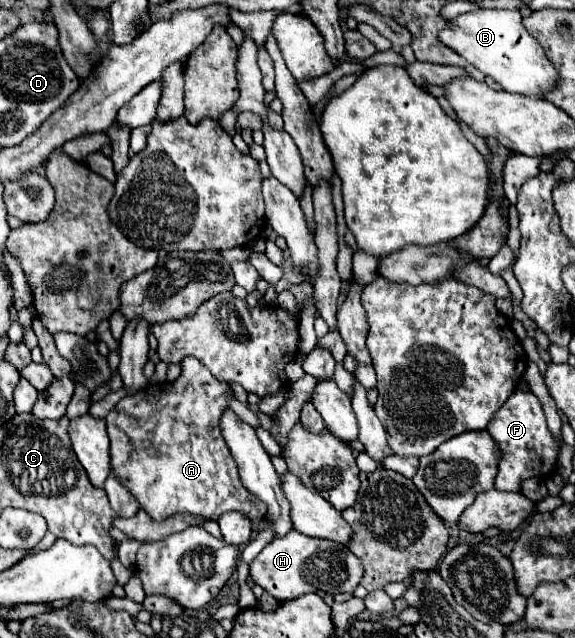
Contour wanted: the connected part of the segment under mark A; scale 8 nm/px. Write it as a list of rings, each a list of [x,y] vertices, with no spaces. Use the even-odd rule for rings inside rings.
[[[186,356],[180,366],[182,374],[174,384],[150,384],[144,392],[122,398],[106,416],[112,470],[154,520],[164,520],[174,514],[194,514],[206,520],[218,520],[222,514],[236,510],[246,514],[254,522],[254,530],[258,530],[264,518],[264,508],[258,500],[252,500],[252,494],[242,486],[236,460],[228,452],[218,426],[220,416],[228,406],[226,394],[232,390],[228,384],[218,382],[194,356]]]

